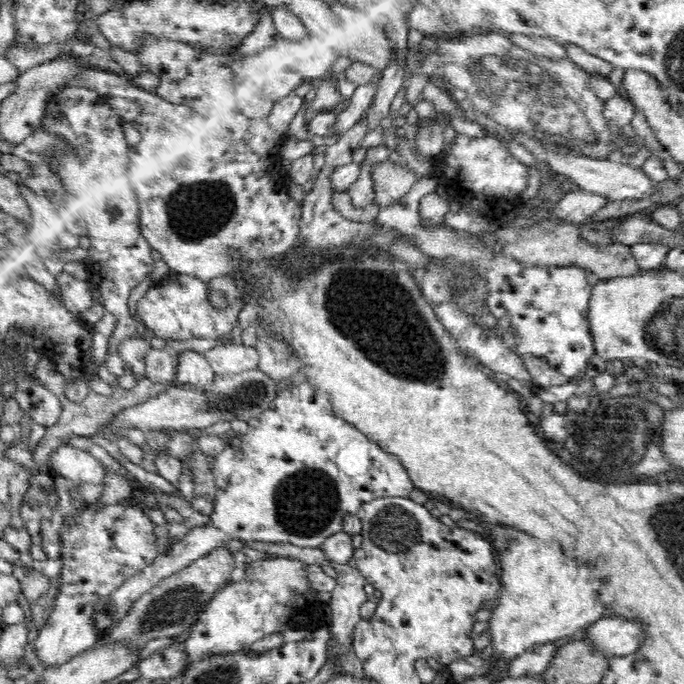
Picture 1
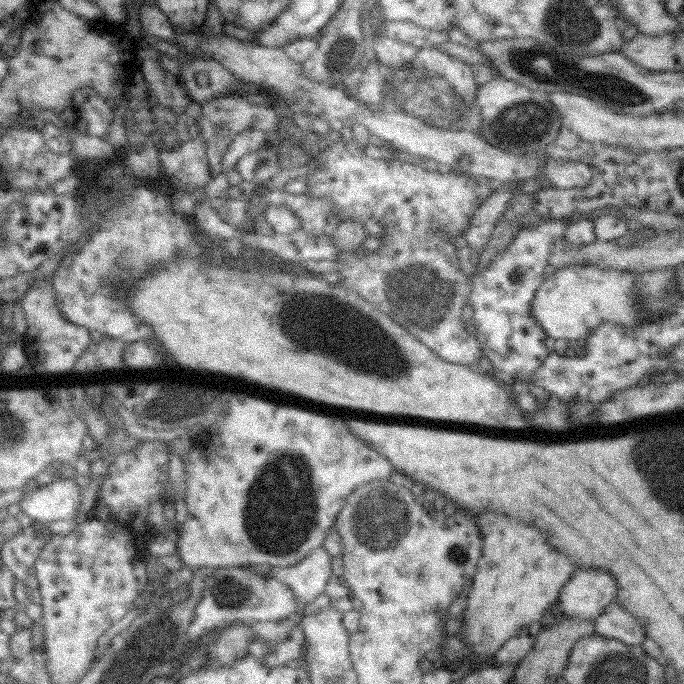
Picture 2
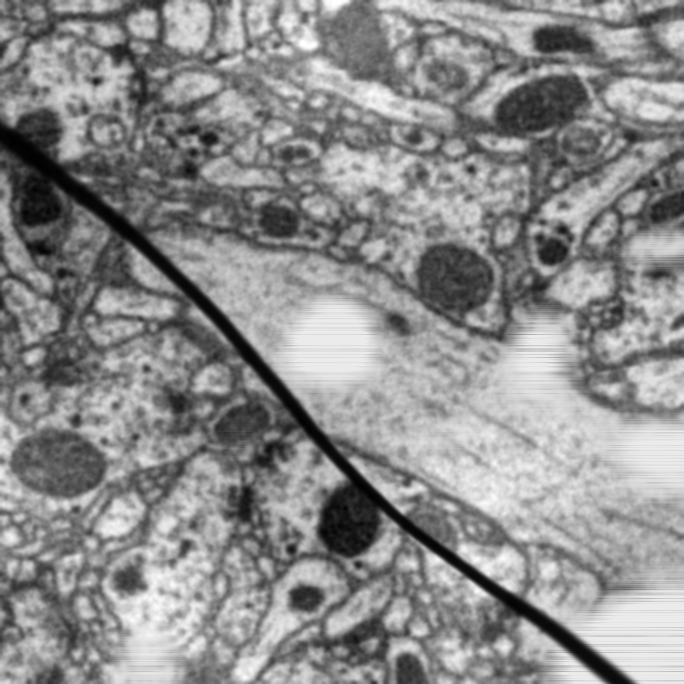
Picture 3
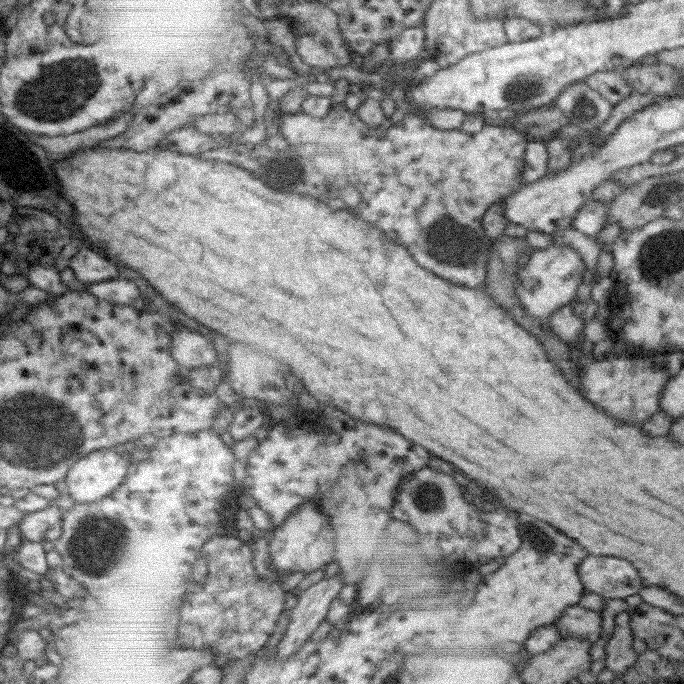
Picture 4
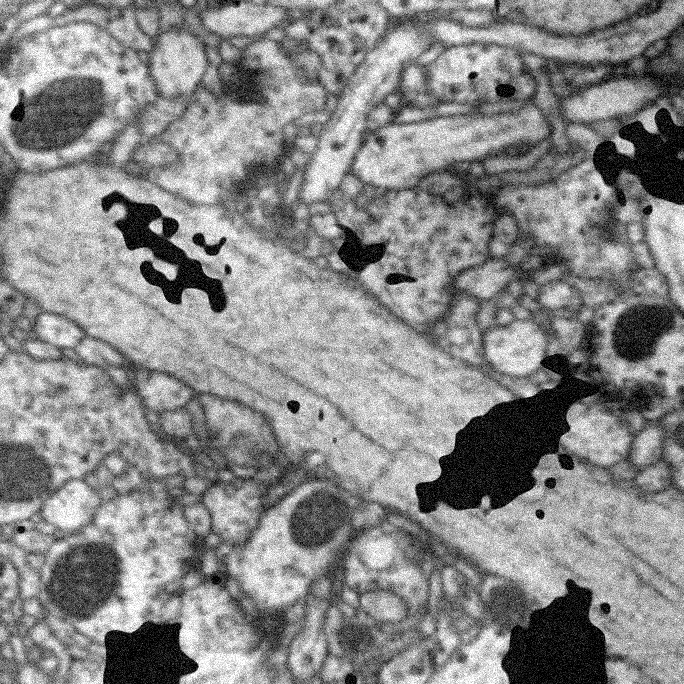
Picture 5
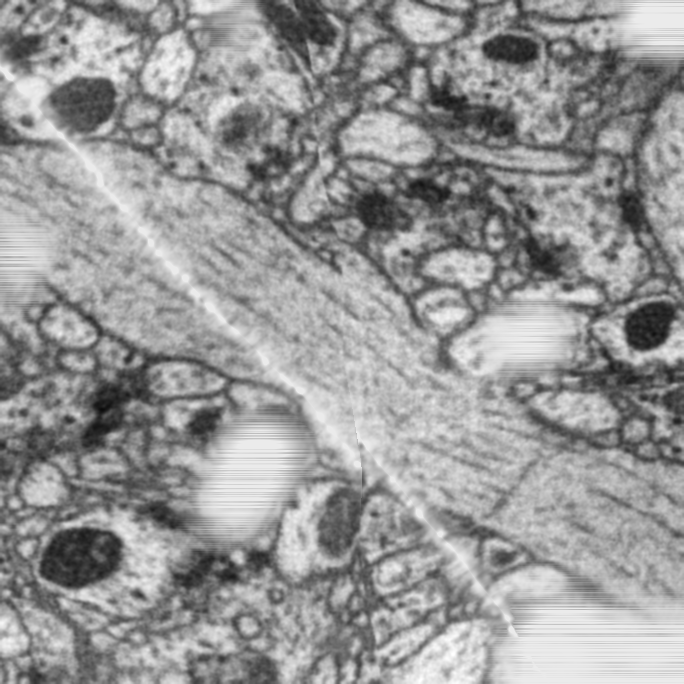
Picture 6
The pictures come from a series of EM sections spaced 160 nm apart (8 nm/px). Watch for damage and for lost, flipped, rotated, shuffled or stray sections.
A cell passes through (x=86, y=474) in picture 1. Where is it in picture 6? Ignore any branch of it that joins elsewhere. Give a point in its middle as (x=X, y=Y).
(x=45, y=489)

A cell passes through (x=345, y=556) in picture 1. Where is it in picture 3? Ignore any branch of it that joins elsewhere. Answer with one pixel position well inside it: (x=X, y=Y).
(x=371, y=598)

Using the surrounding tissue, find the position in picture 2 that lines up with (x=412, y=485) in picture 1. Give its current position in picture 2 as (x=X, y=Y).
(x=400, y=459)

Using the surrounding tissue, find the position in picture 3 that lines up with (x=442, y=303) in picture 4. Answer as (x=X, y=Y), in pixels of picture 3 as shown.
(x=445, y=341)

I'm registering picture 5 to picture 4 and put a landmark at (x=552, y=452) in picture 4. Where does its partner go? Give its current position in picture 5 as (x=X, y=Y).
(x=532, y=496)

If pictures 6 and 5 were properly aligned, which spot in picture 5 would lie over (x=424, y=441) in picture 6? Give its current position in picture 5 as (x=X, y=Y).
(x=433, y=467)

